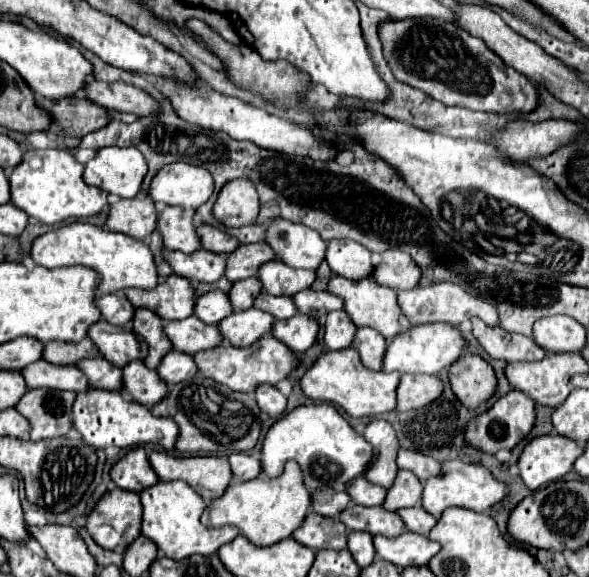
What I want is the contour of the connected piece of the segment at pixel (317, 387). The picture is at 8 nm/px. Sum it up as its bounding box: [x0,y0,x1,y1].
[301,348,401,418]

